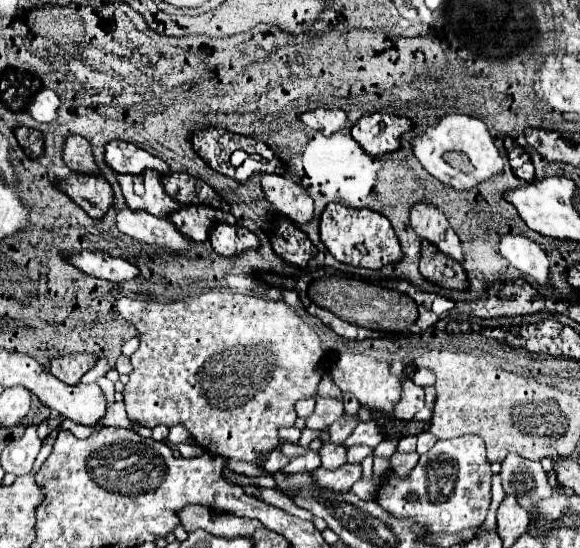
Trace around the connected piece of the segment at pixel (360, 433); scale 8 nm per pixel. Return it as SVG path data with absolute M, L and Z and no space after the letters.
M368 420L368 422L360 422L356 426L352 436L346 440L346 448L356 446L356 444L366 444L370 448L376 448L382 440L384 440L384 434L382 434L380 426L374 420Z

